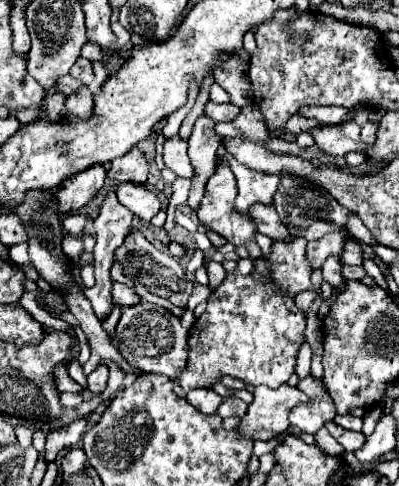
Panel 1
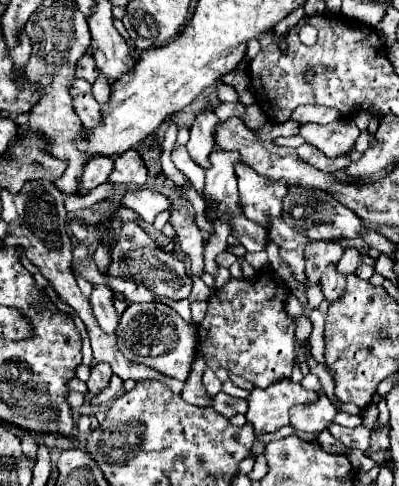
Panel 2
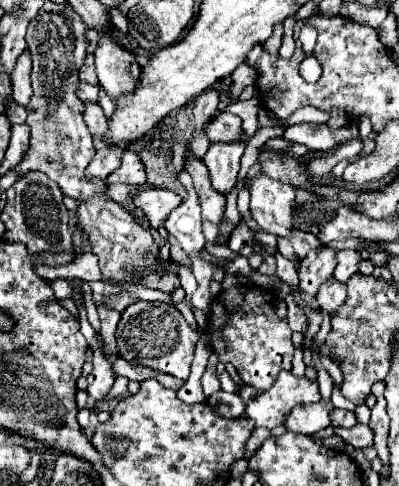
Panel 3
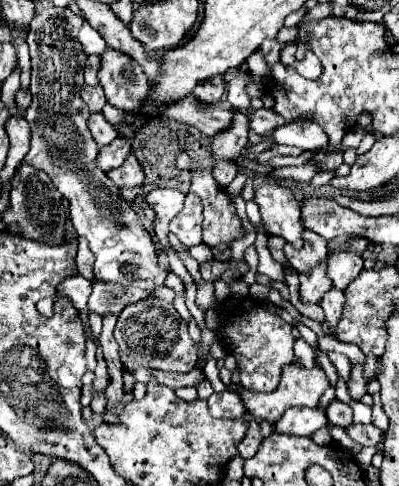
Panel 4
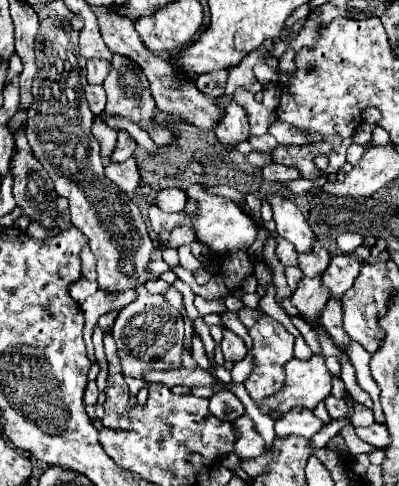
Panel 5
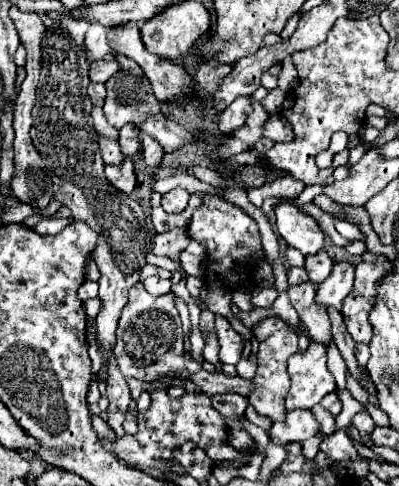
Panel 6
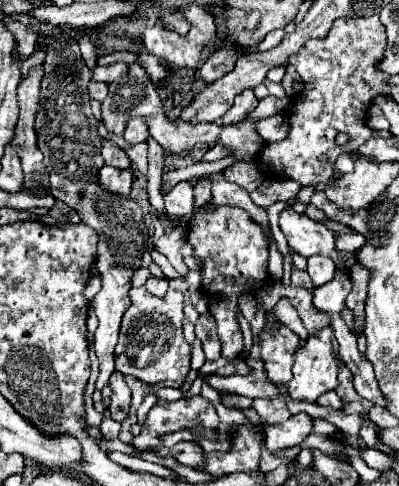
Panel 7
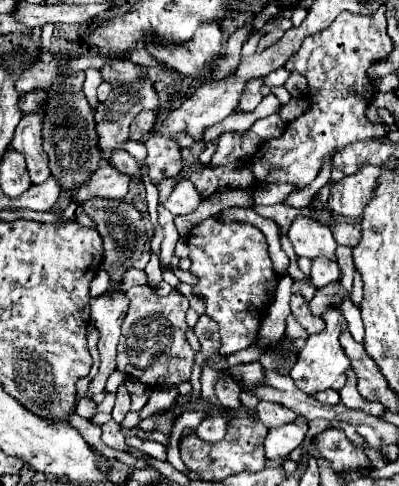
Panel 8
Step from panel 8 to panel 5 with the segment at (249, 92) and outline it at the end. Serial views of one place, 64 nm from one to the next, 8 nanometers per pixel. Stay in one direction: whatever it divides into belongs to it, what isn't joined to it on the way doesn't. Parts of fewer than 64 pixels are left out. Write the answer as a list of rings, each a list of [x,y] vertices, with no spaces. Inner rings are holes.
[[[230,102],[224,112],[226,112],[224,118],[214,128],[218,140],[224,144],[230,144],[230,146],[234,146],[242,140],[248,140],[246,110],[238,102]]]

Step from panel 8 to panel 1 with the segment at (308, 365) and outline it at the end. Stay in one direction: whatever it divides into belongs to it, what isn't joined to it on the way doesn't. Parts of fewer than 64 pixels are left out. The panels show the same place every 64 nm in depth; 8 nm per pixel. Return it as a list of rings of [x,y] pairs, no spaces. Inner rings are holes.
[[[282,384],[278,388],[258,386],[238,432],[252,440],[272,440],[278,432],[288,430],[288,412],[310,398],[296,386]]]

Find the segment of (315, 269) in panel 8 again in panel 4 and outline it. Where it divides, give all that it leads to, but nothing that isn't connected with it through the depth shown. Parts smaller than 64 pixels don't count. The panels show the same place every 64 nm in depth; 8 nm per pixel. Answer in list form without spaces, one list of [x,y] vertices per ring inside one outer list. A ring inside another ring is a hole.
[[[312,230],[304,232],[304,248],[302,250],[294,250],[290,244],[286,244],[286,256],[290,260],[290,264],[298,270],[298,272],[310,272],[312,268],[316,268],[318,264],[322,264],[328,258],[328,242],[318,236]]]

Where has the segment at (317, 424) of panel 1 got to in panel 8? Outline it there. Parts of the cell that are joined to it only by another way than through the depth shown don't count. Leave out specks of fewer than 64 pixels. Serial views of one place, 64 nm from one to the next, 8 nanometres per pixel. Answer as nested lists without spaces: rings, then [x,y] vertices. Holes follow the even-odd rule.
[[[298,416],[292,424],[286,424],[284,428],[272,428],[266,436],[264,448],[266,448],[266,458],[286,458],[294,448],[298,448],[306,436],[308,430],[308,420]]]

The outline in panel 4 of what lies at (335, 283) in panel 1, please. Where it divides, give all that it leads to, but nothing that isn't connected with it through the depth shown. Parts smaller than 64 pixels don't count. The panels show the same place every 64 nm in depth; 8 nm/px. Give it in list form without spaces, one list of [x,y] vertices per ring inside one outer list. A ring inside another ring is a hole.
[[[332,288],[330,292],[326,292],[326,296],[320,302],[320,306],[324,310],[324,324],[330,328],[332,334],[336,334],[336,326],[340,322],[342,308],[344,308],[344,292]]]

